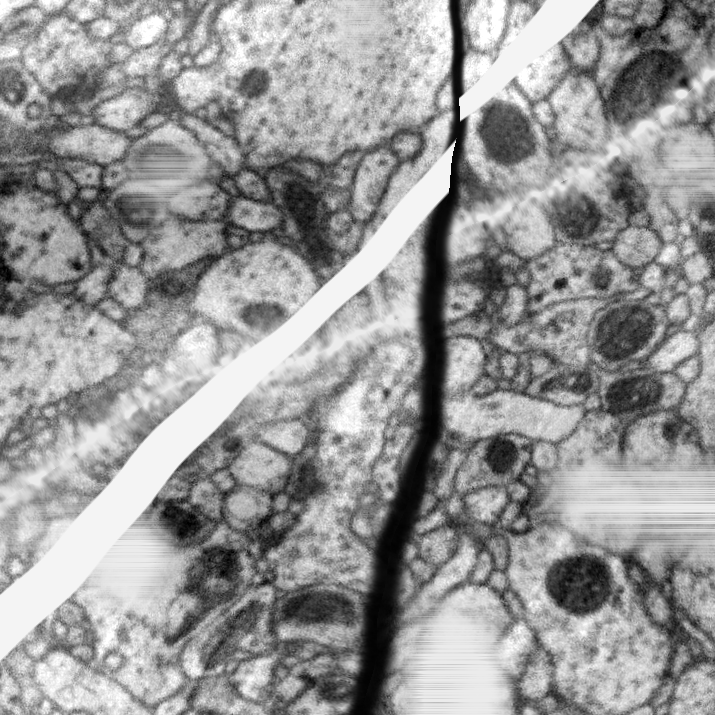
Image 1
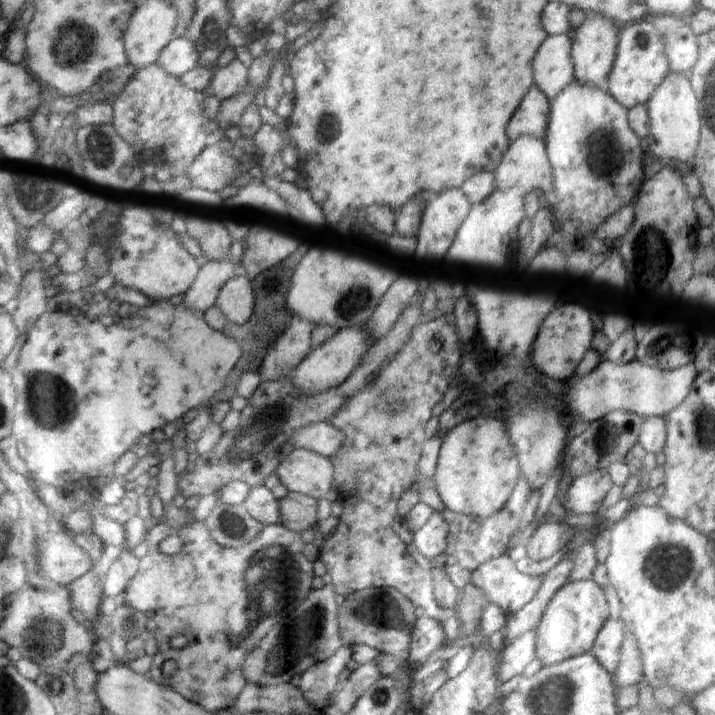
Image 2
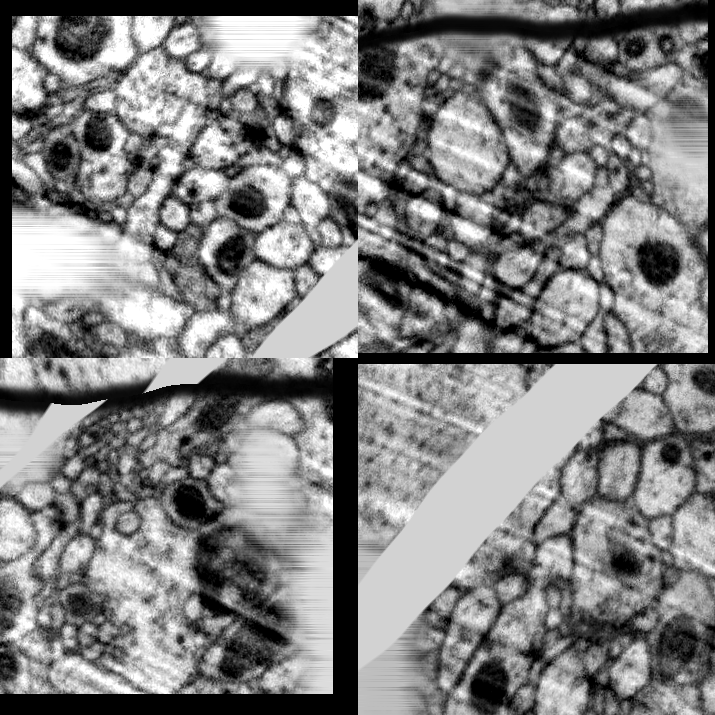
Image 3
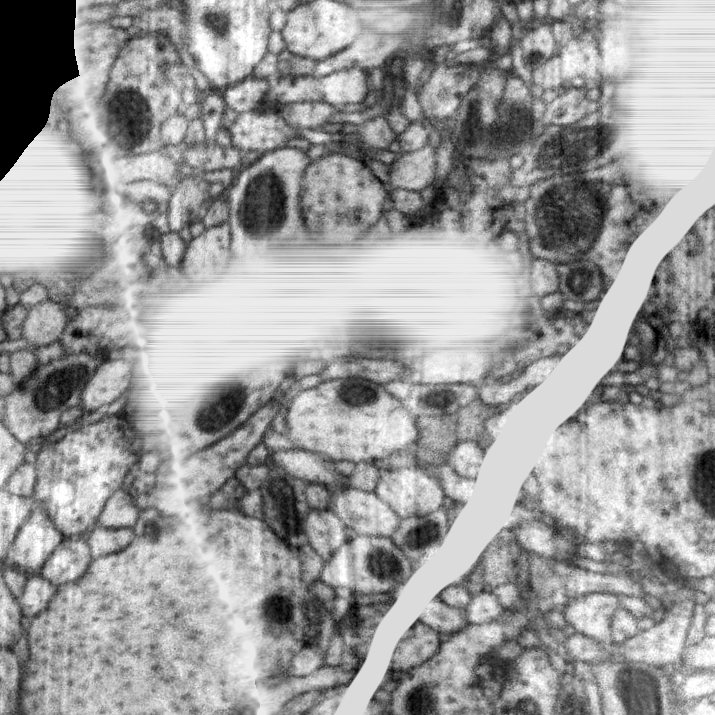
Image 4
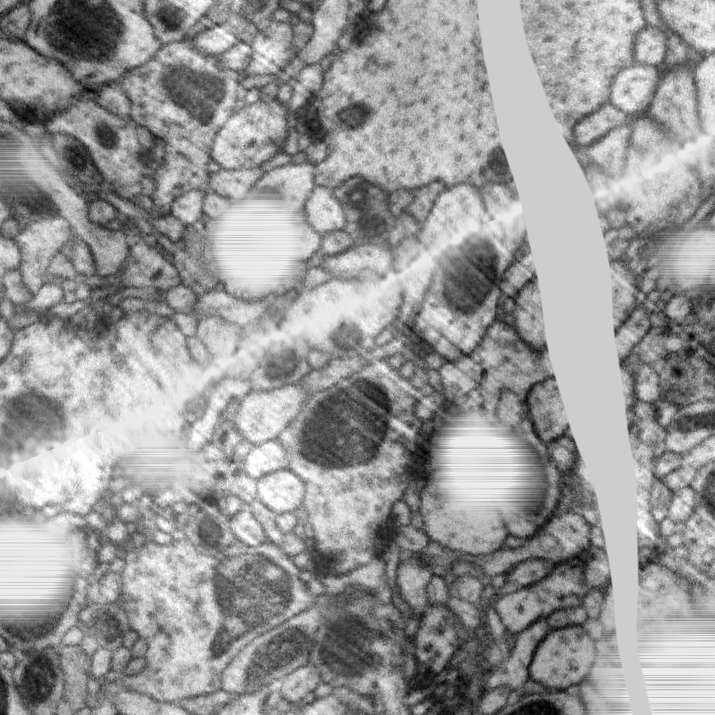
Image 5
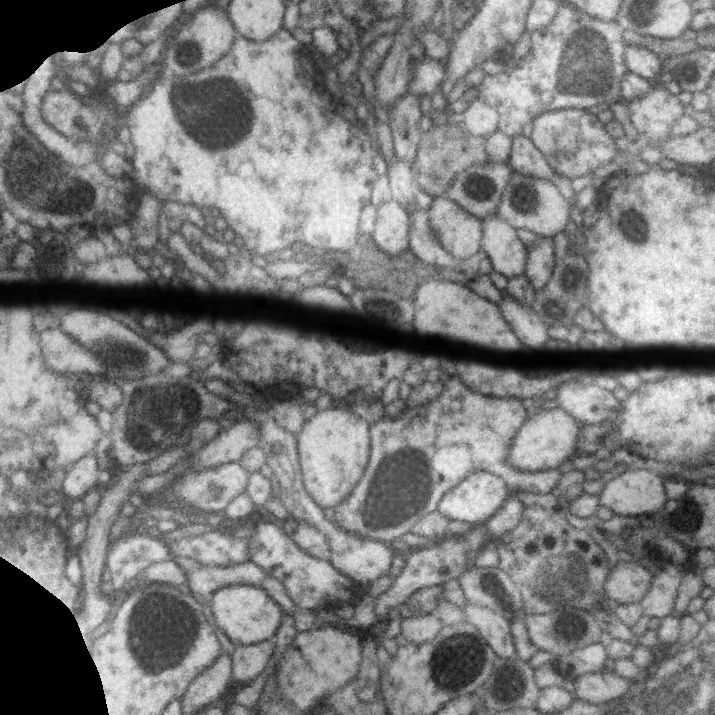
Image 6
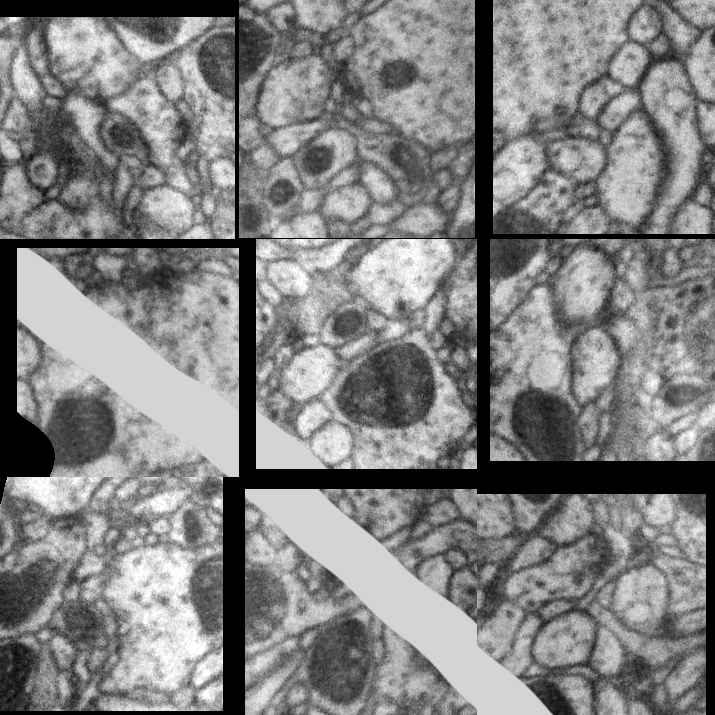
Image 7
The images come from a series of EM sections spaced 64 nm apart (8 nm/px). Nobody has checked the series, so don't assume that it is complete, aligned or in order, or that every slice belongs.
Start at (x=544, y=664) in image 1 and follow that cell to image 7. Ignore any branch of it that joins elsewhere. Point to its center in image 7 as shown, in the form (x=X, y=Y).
(x=608, y=660)

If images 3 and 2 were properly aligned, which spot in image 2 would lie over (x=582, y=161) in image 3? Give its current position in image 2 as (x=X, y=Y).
(x=592, y=474)

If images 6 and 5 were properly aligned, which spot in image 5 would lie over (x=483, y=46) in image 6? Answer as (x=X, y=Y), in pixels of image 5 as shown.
(x=126, y=167)

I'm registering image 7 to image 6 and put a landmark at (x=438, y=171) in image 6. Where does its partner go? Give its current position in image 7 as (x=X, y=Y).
(x=251, y=221)

